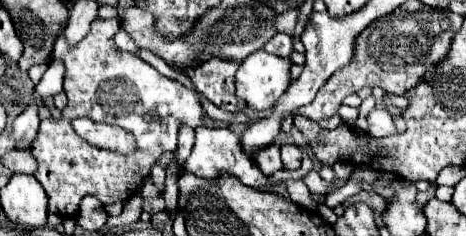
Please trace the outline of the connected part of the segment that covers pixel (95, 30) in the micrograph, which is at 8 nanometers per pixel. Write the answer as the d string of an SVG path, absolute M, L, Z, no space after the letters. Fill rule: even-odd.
M117 16L109 20L95 18L89 34L81 42L69 46L63 28L55 38L51 60L61 60L65 64L63 84L69 104L61 110L61 120L41 120L39 136L31 152L39 162L35 178L49 196L49 212L61 218L77 218L79 204L85 196L95 196L103 206L117 200L129 200L149 176L153 162L157 162L163 152L173 152L177 148L181 122L197 128L205 116L193 90L161 76L139 56L119 50L113 42L113 36L119 30L121 24ZM81 116L93 122L121 126L131 132L137 140L137 150L131 154L119 154L91 146L71 128L71 120Z

